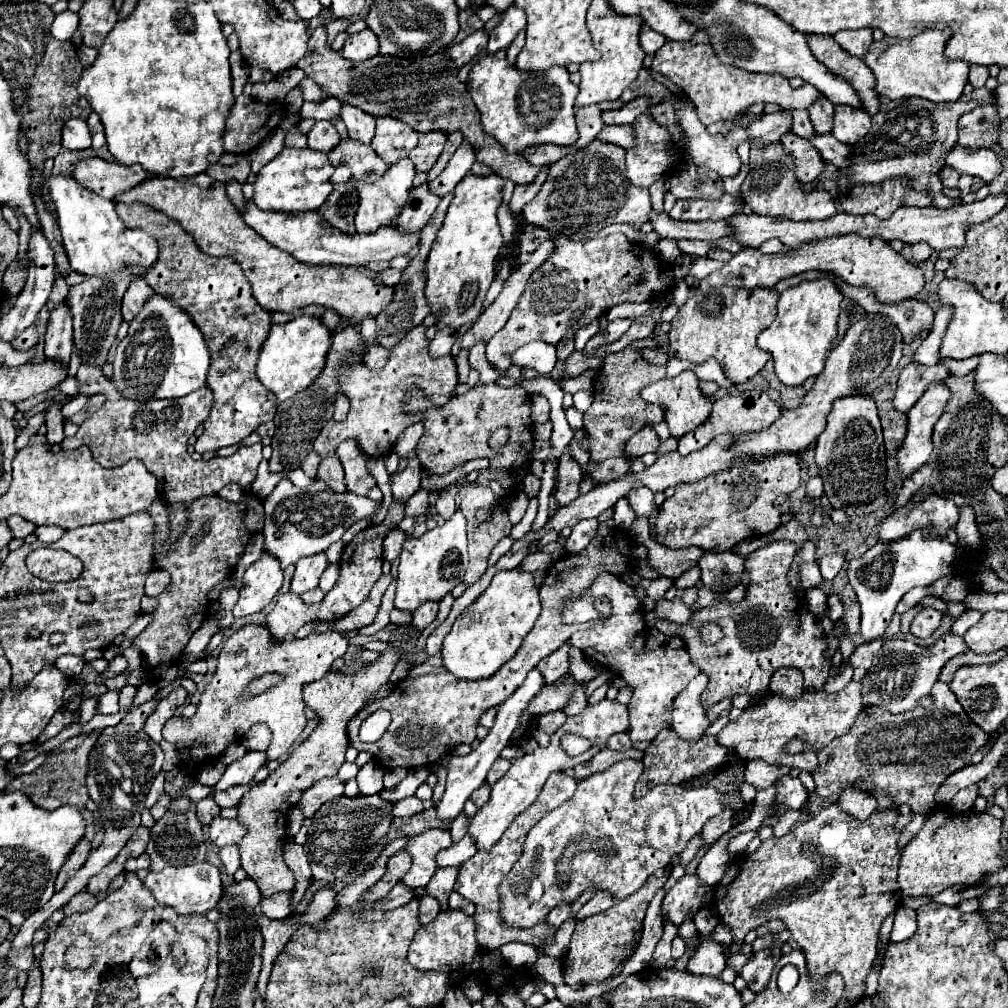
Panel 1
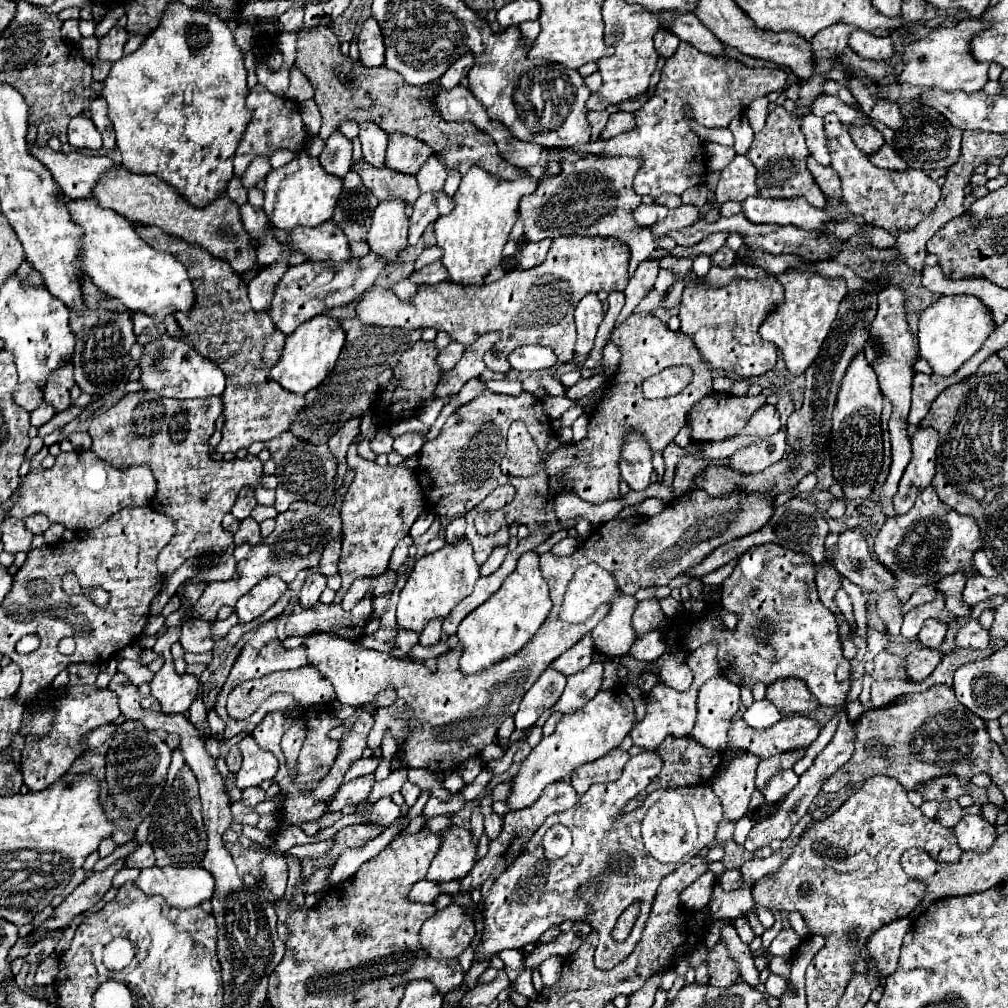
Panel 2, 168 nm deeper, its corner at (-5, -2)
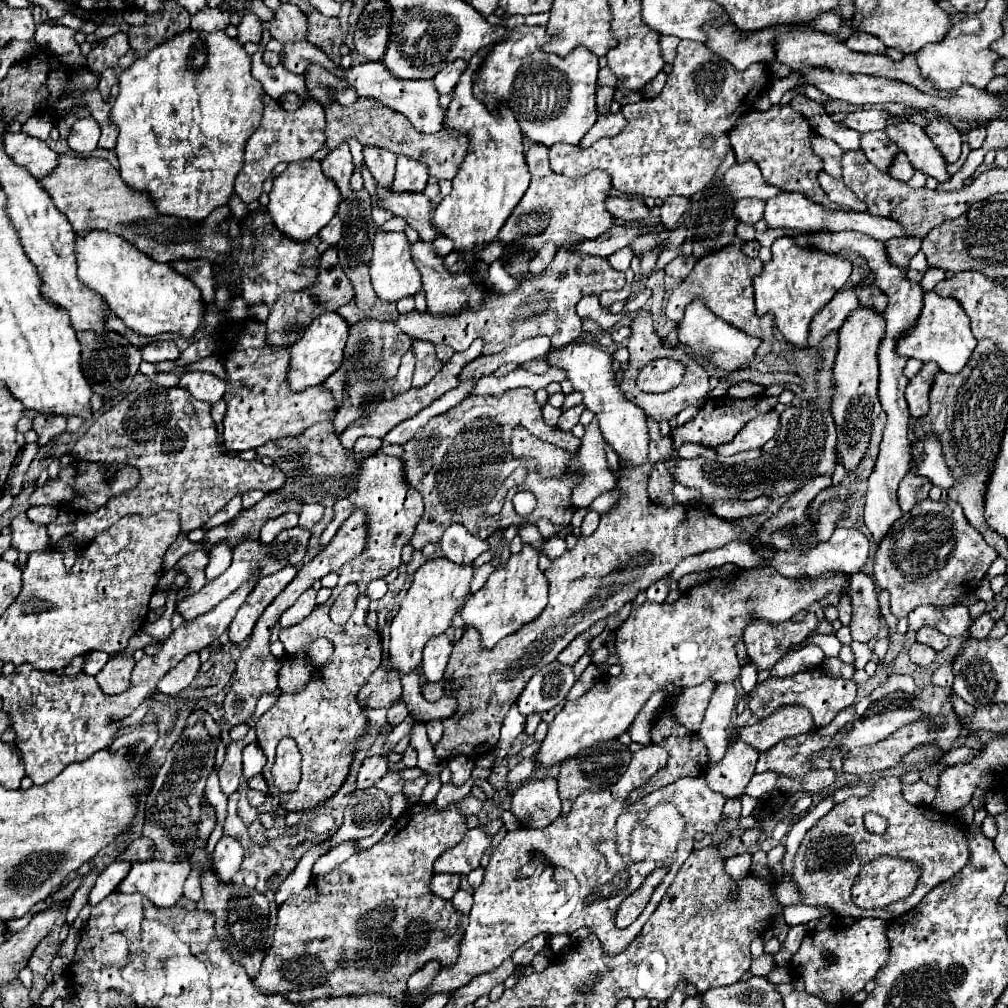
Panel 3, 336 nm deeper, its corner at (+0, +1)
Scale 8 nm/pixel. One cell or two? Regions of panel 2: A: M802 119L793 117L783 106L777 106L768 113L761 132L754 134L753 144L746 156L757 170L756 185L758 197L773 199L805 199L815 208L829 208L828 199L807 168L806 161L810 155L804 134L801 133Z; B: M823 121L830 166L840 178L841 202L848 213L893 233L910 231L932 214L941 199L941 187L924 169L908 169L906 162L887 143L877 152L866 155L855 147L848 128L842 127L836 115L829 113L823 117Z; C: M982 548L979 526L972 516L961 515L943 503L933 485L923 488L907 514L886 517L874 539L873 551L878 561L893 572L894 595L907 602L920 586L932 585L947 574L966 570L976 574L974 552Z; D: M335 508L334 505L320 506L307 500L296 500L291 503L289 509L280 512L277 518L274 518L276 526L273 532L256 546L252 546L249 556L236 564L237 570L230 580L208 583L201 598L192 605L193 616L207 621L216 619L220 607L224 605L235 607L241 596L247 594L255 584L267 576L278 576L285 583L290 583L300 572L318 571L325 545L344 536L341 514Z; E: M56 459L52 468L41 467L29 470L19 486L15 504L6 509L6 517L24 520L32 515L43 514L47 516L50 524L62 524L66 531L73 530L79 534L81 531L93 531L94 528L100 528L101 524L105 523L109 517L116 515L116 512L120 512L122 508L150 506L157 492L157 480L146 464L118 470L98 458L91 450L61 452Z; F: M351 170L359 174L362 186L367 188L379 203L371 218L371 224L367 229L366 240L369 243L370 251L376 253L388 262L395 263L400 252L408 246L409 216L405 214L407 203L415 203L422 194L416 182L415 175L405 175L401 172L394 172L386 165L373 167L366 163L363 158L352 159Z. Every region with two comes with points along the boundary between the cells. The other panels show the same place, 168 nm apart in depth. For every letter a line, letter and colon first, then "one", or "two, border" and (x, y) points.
A: one
B: two, border (868, 155), (868, 159), (878, 167), (898, 170), (908, 169)
C: one
D: one
E: one
F: two, border (379, 201), (399, 196), (406, 203)

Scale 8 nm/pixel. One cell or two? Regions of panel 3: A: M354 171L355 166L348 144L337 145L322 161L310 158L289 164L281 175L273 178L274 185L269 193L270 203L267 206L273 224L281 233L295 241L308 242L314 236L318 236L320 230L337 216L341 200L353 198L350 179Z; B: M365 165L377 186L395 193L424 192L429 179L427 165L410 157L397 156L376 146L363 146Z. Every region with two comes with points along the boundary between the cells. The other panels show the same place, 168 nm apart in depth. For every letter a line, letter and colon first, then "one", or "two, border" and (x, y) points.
A: two, border (321, 161), (321, 170), (336, 185), (342, 198)
B: two, border (397, 156), (395, 172), (390, 188)

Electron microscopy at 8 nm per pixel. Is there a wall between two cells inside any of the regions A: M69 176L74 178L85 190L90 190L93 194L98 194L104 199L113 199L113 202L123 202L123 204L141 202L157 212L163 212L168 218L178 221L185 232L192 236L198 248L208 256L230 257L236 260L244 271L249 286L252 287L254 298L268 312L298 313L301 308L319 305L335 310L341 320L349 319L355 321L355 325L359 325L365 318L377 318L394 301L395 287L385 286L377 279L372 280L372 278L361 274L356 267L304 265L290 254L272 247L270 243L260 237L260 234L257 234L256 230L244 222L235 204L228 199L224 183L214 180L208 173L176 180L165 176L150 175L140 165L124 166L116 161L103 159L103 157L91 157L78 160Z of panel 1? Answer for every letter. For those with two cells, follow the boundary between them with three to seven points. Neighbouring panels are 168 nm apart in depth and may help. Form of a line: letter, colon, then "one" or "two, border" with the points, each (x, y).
A: two, border (151, 175), (130, 189), (117, 193), (112, 198)

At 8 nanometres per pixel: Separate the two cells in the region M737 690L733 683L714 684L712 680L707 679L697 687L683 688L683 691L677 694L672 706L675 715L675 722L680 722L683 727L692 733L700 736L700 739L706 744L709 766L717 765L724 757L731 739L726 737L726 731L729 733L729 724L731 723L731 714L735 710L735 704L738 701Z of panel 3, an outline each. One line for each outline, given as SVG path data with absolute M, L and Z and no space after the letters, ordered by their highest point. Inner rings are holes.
M707 679L697 687L683 688L683 691L676 695L677 699L672 706L675 722L680 722L692 733L698 734L716 687L717 684Z
M733 683L717 684L706 709L697 735L706 744L709 766L717 765L717 762L721 761L731 742L731 739L726 737L726 731L729 733L731 714L738 701L736 692Z

